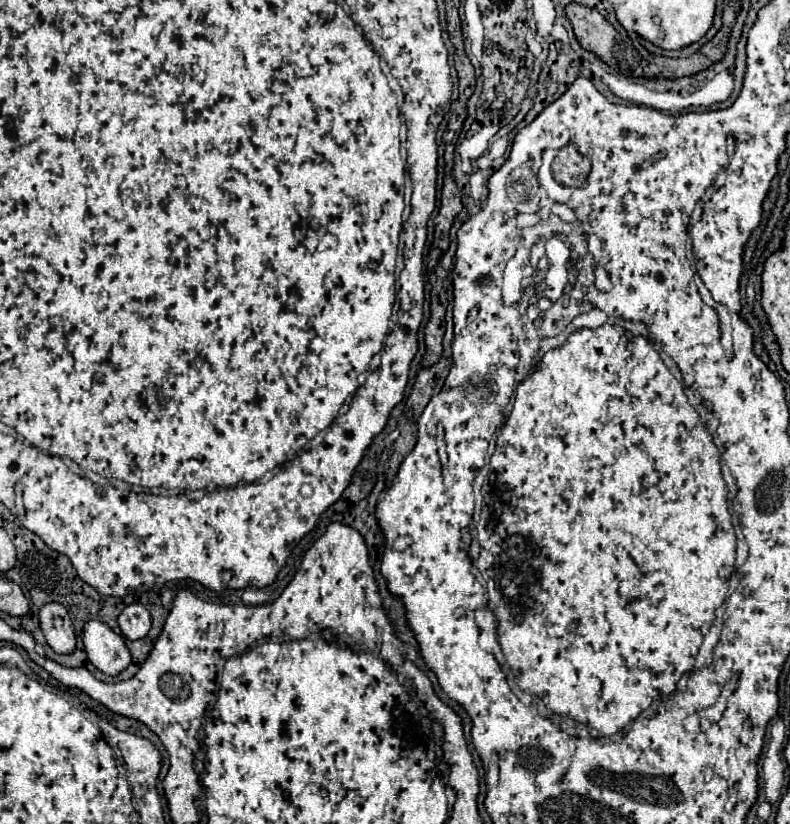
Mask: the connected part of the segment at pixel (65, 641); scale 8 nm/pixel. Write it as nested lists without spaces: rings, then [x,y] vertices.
[[[44,604],[40,610],[40,628],[58,654],[70,654],[76,650],[76,634],[70,616],[62,604]]]

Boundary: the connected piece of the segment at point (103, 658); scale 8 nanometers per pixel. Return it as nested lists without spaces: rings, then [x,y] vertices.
[[[90,620],[84,626],[82,640],[84,640],[84,650],[88,654],[88,660],[108,676],[118,676],[132,662],[124,638],[98,620]]]

